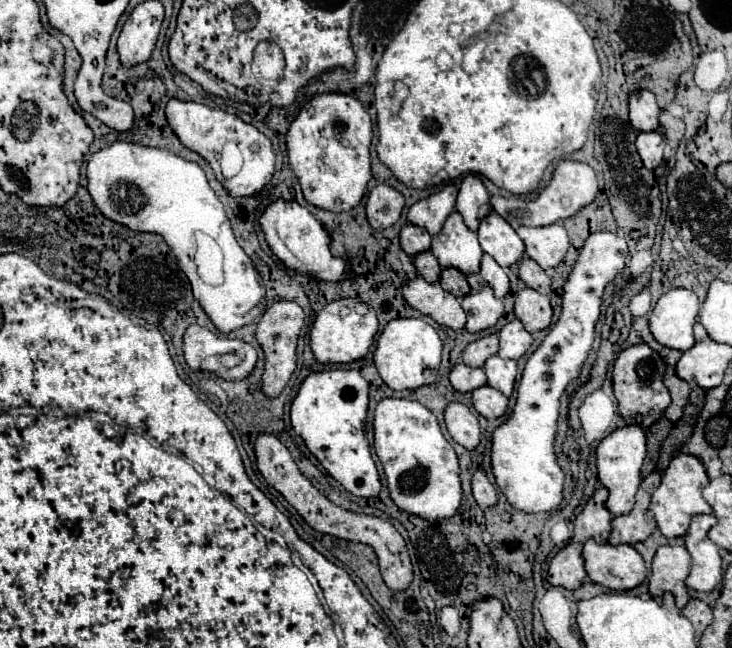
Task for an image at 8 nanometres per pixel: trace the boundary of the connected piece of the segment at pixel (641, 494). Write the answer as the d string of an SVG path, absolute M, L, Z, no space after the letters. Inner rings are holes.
M652 472L650 476L646 476L638 488L636 494L636 504L628 514L622 516L614 516L612 520L612 536L610 536L610 544L636 544L646 540L654 530L656 530L656 520L652 516L652 512L648 510L650 504L650 496L652 492L658 488L660 484L660 474Z

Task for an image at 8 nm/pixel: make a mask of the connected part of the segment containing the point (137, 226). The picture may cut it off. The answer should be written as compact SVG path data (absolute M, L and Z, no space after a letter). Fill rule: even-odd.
M114 142L108 148L92 154L92 158L88 160L88 190L94 204L106 218L124 224L134 232L160 234L168 242L170 250L178 258L178 266L186 272L192 284L194 298L200 302L200 306L220 332L228 334L232 330L238 330L254 322L254 318L264 312L266 296L260 274L254 262L238 246L224 206L208 186L206 174L198 164L182 160L168 150L148 148L132 142Z

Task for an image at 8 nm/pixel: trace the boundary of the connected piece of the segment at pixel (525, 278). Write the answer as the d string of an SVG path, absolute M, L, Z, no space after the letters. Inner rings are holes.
M524 258L524 260L522 260L518 276L520 276L520 280L522 280L526 286L538 290L540 294L550 294L550 292L552 292L552 290L550 290L550 278L548 278L546 272L544 272L534 260L530 260L530 258Z

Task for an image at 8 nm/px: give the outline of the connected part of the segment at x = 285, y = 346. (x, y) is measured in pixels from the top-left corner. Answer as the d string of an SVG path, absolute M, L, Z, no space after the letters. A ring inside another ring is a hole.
M280 300L280 302L274 302L264 312L264 316L260 318L260 322L256 326L256 340L266 354L266 366L264 366L264 374L262 374L262 390L270 398L274 398L282 392L282 388L286 386L286 382L290 380L290 376L296 368L296 342L298 342L302 324L304 324L302 308L296 302Z

